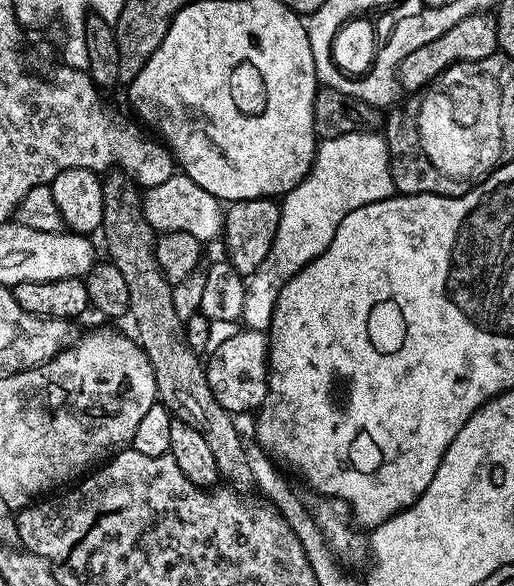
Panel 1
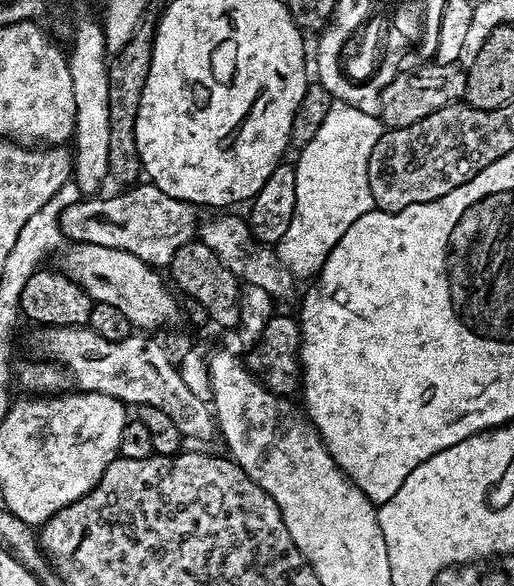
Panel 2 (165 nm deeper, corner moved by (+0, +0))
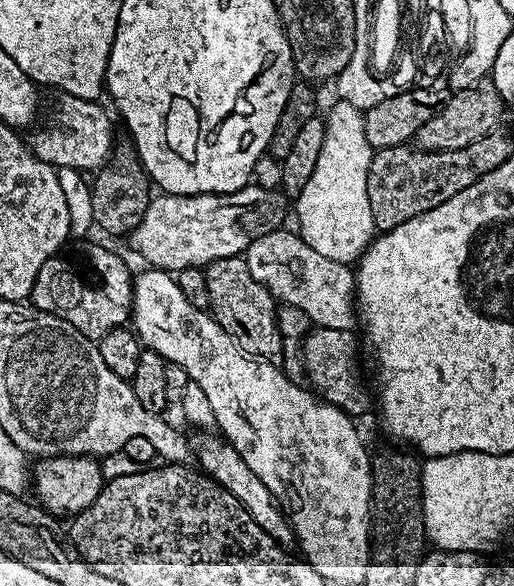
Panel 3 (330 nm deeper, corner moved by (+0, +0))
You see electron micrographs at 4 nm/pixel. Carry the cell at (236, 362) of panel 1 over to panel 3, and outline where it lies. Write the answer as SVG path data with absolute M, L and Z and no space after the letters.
M313 327L304 337L302 345L302 368L312 379L311 387L315 395L326 398L327 403L341 408L353 418L368 408L368 392L364 389L364 380L360 377L360 360L356 357L356 335L352 330L330 330Z

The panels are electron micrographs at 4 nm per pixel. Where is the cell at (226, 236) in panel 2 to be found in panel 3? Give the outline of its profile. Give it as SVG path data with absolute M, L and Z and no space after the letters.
M287 227L276 228L270 234L262 234L262 238L258 238L249 246L243 257L248 263L250 274L254 274L254 278L258 278L262 286L269 288L280 304L298 306L298 310L305 312L315 327L330 330L355 329L358 324L358 308L354 303L356 277L353 269L342 262L334 262L334 258L318 254L318 250L314 250L314 246L310 246L295 231L288 231Z

